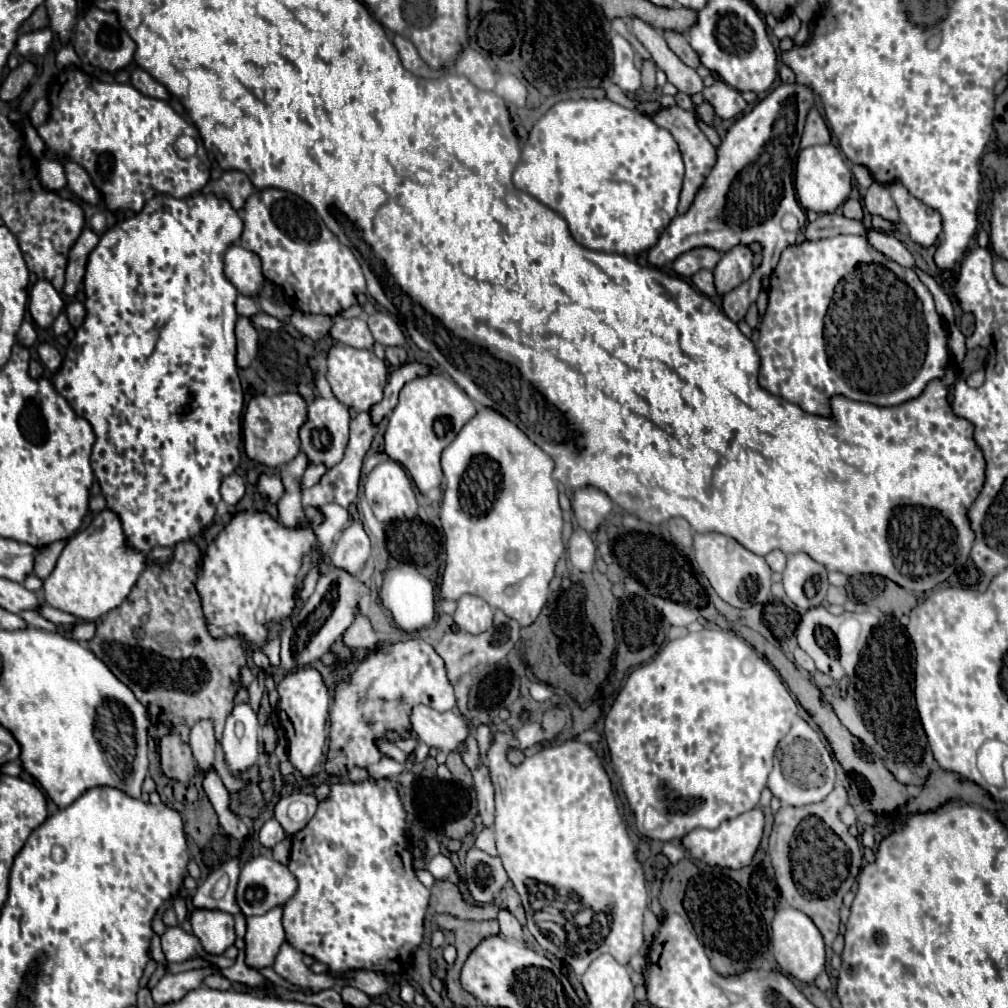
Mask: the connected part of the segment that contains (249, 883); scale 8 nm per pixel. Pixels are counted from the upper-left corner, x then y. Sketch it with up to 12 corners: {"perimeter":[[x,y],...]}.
{"perimeter":[[254,857],[242,867],[236,903],[246,917],[284,905],[296,879]]}

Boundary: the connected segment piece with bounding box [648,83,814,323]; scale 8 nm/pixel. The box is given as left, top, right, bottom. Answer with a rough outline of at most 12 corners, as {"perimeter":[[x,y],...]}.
{"perimeter":[[780,85],[738,119],[686,215],[648,251],[760,243],[722,297],[742,321],[806,227],[794,157],[814,93]]}

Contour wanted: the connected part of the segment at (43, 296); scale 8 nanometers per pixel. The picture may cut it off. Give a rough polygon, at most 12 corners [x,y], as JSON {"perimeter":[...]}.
{"perimeter":[[38,279],[30,291],[30,315],[50,327],[64,309],[60,293]]}

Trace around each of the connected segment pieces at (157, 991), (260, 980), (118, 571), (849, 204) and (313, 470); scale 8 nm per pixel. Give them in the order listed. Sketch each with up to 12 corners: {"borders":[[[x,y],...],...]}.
{"borders":[[[216,969],[166,973],[152,989],[156,1005],[198,989]],[[240,950],[236,963],[220,969],[220,975],[232,983],[262,987],[264,977],[248,967],[245,950]],[[106,507],[44,581],[54,609],[96,621],[148,557]],[[856,199],[844,203],[844,217],[862,219],[862,205]],[[310,463],[300,479],[300,487],[316,485],[326,467]]]}

